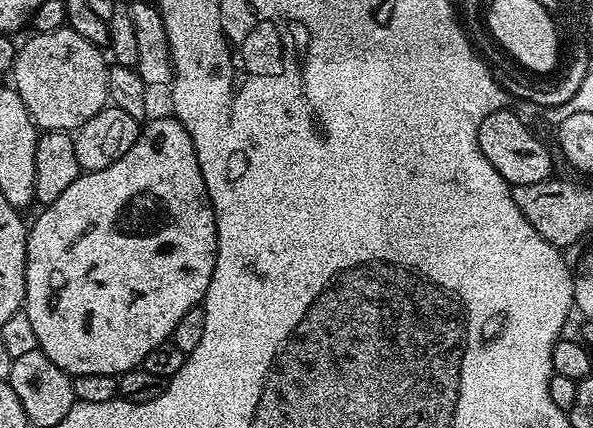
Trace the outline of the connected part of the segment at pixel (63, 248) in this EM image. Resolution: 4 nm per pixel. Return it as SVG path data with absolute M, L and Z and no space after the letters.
M147 118L141 124L138 140L120 161L112 161L108 169L88 171L79 174L72 185L56 201L45 204L41 208L38 220L28 227L26 236L26 302L24 310L32 321L33 332L38 342L37 350L46 354L48 361L60 365L71 377L84 373L104 373L119 376L133 367L141 367L144 357L156 349L156 345L167 342L173 336L180 317L188 313L188 309L199 306L206 297L206 290L212 281L212 273L216 269L218 256L218 230L216 217L212 209L212 199L208 197L208 189L204 185L204 173L200 173L200 161L196 161L196 149L192 145L192 137L188 137L188 129L176 118Z

